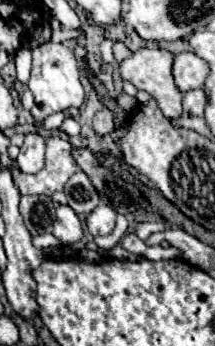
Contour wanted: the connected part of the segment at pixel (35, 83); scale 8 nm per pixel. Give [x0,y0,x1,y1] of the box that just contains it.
[28,42,84,122]

